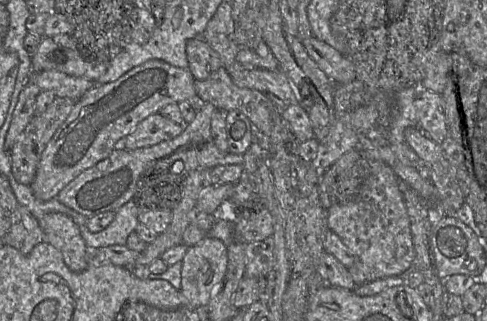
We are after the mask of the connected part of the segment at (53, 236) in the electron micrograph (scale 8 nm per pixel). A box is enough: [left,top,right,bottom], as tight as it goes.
[37,213,89,271]

